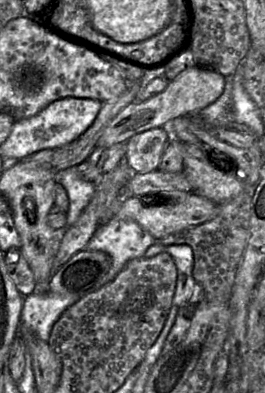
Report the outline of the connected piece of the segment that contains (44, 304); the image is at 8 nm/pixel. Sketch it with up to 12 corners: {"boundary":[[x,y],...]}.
{"boundary":[[26,296],[21,329],[48,342],[62,313],[82,297]]}

